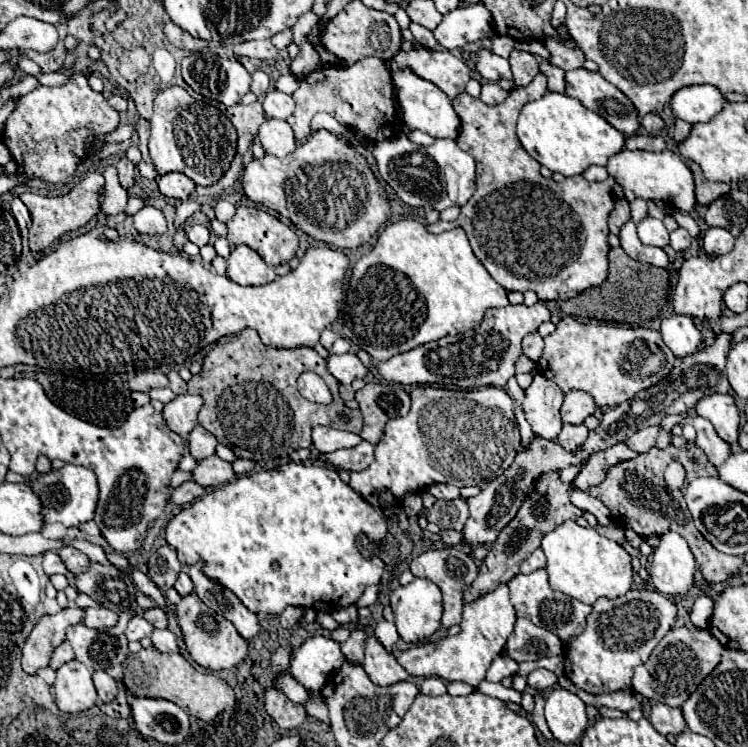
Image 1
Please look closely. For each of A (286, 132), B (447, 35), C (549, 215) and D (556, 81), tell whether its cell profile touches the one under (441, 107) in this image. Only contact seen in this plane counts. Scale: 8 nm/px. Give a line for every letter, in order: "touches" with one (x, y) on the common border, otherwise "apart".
A: apart
B: apart
C: touches (458, 118)
D: apart

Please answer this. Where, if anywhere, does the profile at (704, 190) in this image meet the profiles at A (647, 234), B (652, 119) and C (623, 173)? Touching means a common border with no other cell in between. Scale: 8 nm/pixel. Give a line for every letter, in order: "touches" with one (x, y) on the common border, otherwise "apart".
A: apart
B: apart
C: touches (693, 180)

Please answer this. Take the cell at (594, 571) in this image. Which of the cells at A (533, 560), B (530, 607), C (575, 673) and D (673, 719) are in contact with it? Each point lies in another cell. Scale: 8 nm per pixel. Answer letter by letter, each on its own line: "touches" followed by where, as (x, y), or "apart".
A: touches (544, 555)
B: touches (563, 592)
C: touches (613, 598)
D: apart

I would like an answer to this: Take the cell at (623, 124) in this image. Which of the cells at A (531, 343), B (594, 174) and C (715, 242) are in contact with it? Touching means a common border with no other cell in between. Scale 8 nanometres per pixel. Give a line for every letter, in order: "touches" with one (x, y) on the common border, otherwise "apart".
A: apart
B: apart
C: apart

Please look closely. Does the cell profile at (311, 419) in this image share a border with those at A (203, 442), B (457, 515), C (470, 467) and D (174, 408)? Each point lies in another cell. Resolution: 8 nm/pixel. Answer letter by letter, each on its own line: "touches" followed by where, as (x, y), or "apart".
A: touches (209, 432)
B: apart
C: apart
D: touches (200, 407)

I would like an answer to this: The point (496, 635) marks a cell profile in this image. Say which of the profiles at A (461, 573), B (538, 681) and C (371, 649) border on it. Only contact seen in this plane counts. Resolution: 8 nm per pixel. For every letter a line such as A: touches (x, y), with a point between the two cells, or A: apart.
A: touches (461, 613)
B: apart
C: touches (402, 666)

